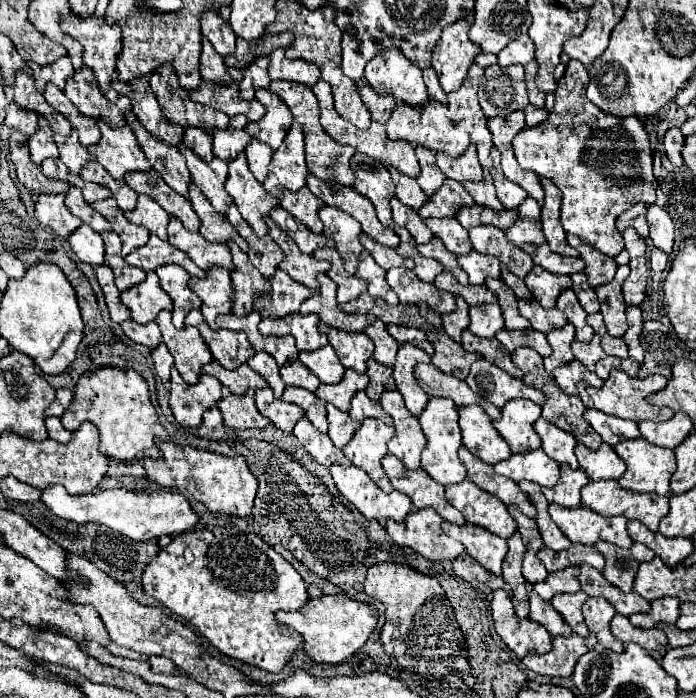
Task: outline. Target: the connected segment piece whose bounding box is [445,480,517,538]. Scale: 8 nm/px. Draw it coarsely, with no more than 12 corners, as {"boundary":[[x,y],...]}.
{"boundary":[[471,480],[447,486],[445,496],[469,524],[501,538],[517,522],[499,498]]}

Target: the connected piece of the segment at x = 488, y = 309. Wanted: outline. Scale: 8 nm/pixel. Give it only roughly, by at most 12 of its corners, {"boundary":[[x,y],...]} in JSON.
{"boundary":[[497,302],[469,310],[469,330],[475,336],[495,338],[503,330]]}

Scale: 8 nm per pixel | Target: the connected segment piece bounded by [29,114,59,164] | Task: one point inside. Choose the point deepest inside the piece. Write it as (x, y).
(42, 146)

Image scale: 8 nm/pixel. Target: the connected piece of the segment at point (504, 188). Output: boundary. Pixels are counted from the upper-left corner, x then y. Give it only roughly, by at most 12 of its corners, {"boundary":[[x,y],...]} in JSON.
{"boundary":[[491,148],[491,176],[501,204],[517,208],[527,192],[503,176],[499,150]]}

